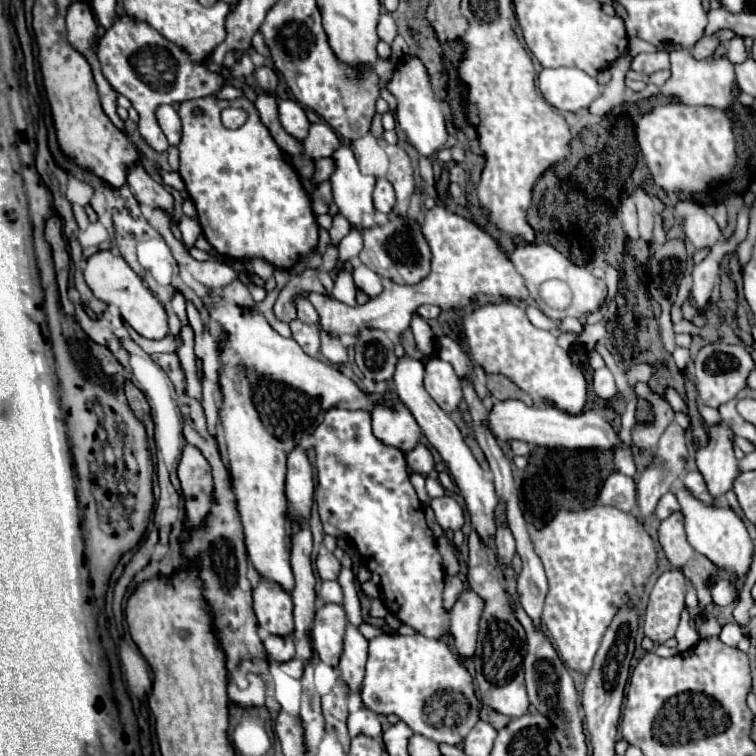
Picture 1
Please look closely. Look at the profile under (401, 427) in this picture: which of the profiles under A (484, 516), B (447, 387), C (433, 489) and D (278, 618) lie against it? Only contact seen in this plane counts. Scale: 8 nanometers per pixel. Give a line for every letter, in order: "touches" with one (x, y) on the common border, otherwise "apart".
A: touches (408, 410)
B: apart
C: apart
D: apart

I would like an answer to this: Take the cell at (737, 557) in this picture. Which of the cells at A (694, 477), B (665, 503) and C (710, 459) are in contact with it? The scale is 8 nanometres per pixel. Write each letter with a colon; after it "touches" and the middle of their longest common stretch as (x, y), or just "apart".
A: touches (694, 496)
B: touches (677, 499)
C: touches (717, 506)

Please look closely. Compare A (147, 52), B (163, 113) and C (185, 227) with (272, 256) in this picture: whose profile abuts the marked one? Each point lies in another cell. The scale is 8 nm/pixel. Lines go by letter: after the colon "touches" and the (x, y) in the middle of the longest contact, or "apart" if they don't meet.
A: touches (198, 97)
B: touches (181, 127)
C: touches (199, 225)

